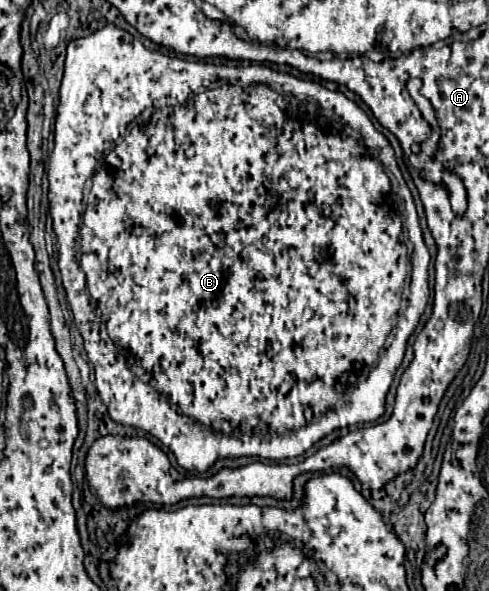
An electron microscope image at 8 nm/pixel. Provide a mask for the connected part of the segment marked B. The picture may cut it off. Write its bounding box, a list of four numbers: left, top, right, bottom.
[47,24,431,472]

